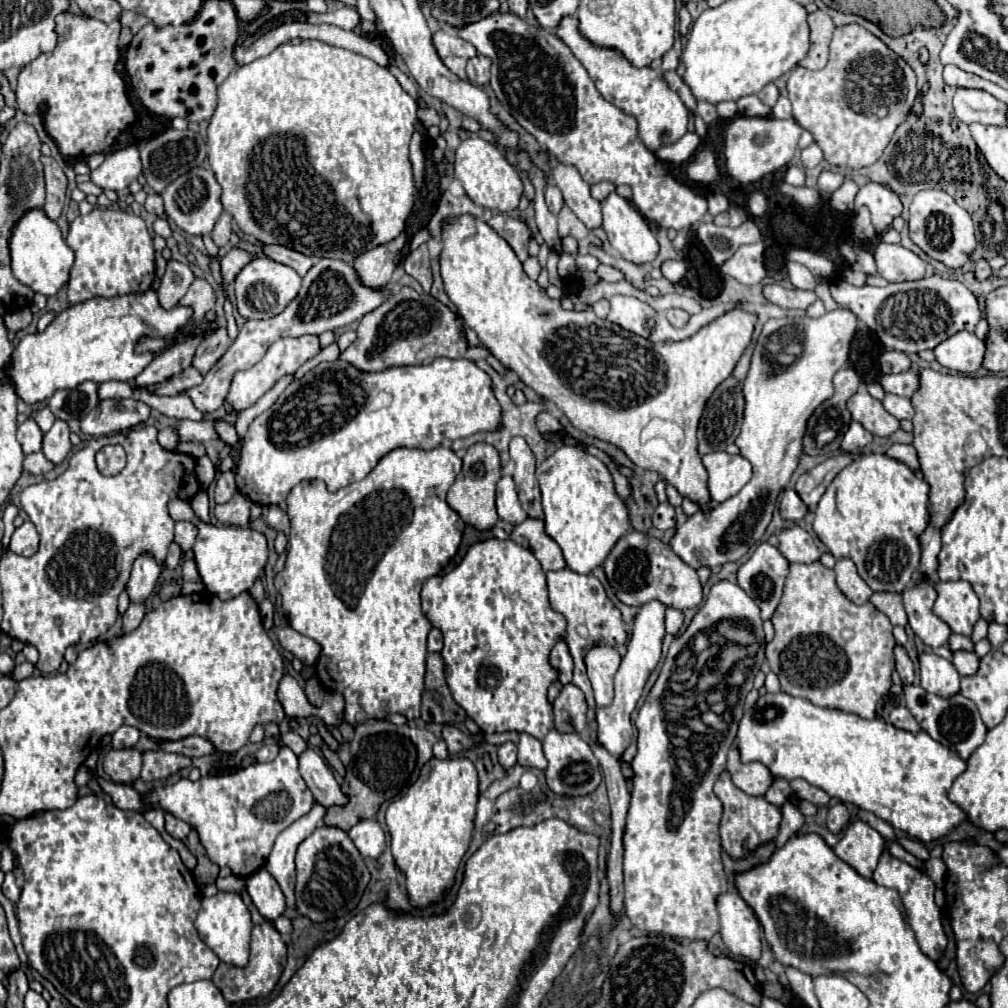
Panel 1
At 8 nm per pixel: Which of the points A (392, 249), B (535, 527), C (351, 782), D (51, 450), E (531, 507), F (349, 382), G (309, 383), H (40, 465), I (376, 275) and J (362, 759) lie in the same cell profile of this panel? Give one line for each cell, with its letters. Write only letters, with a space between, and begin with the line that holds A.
A I
B
C J
D
E
F G
H

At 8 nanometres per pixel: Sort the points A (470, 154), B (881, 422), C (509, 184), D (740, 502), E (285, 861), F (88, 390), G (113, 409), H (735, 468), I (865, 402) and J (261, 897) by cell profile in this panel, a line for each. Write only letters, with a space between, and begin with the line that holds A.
A C
B I
D
E
F
G
H
J

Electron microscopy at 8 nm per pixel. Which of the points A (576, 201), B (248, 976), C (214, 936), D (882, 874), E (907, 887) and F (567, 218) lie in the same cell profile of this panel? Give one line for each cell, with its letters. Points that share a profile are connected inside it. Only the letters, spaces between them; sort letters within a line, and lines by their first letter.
A
B
C
D E
F

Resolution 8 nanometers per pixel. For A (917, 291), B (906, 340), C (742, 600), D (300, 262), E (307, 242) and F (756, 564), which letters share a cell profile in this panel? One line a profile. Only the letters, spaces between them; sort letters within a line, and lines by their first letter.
A B
C
D
E
F

